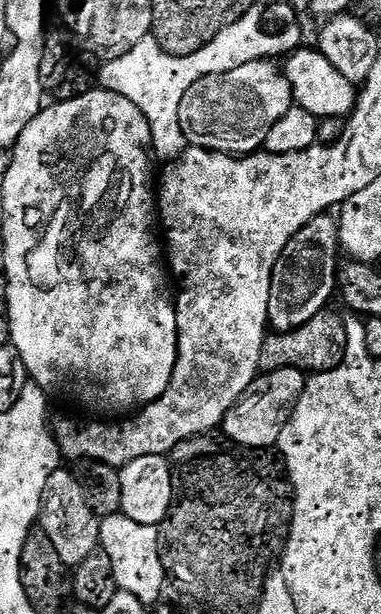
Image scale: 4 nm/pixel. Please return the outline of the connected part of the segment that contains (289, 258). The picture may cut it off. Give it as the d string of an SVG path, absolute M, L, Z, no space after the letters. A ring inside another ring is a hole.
M324 214L313 218L285 246L281 258L277 258L271 289L269 290L269 314L267 323L276 333L292 332L297 326L305 326L313 314L324 311L337 292L337 263L335 251L340 251L339 221L334 215Z

